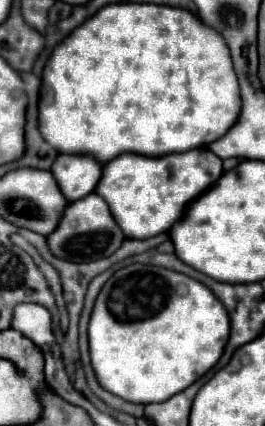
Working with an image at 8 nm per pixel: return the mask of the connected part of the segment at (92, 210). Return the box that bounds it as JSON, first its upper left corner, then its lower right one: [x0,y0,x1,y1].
[48,194,124,262]

